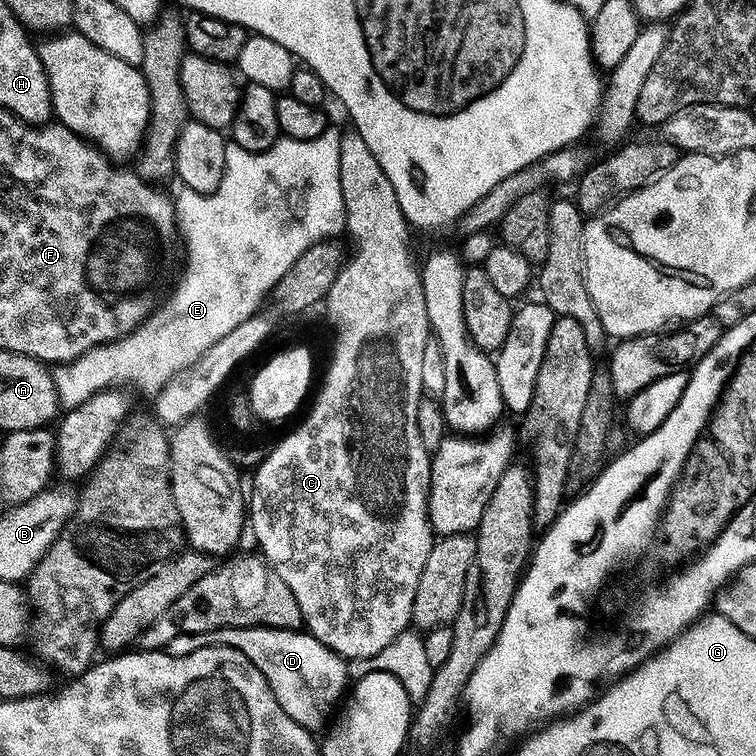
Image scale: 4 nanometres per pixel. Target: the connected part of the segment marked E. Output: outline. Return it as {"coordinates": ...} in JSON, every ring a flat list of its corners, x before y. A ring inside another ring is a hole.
{"coordinates":[[330,126,322,134,318,134,318,138,313,140,289,140,281,138,276,143,270,145,265,152,251,152,250,150,242,150,242,146,226,143,224,158,224,177,220,180,220,185,211,192,209,196,198,194,194,190,181,187,180,193,175,193,174,203,176,205,176,222,178,225,178,236,182,241,182,248,188,251,188,261,184,264,184,277,181,278,180,284,173,292,170,300,163,304,144,321,143,324,137,325,133,331,127,335,121,336,117,340,111,340,105,344,97,344,82,355,76,356,75,359,59,363,52,372,52,380,55,382,57,403,63,409,77,408,82,402,88,401,95,392,101,392,105,388,128,386,130,384,138,388,141,394,148,399,148,402,155,400,165,384,176,374,176,372,187,368,194,361,198,360,207,348,218,342,224,335,229,334,239,323,253,315,257,311,256,308,260,304,260,299,267,297,272,291,272,287,279,282,282,274,286,274,286,270,290,270,290,266,294,266,294,262,298,262,298,258,302,254,306,254,306,250,310,250,310,246,327,241,336,231,341,231,344,223,344,203,342,202,342,186,340,185,340,175,338,174,338,154,340,153,340,132,335,127]]}

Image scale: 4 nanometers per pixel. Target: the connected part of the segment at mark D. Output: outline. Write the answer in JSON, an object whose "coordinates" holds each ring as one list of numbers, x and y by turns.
{"coordinates":[[223,628,217,632,203,632,197,636,186,634,182,638,174,638,174,642,170,642,166,650,171,656,185,656,211,644,225,644,246,654,246,658,250,658,252,665,266,678,274,698,278,698,278,706,282,706,282,710,286,710,286,714,290,714,290,718,294,718,298,726,309,730,320,727,323,729,329,723,328,715,331,714,332,707,341,703,350,684,348,661,304,630]]}

